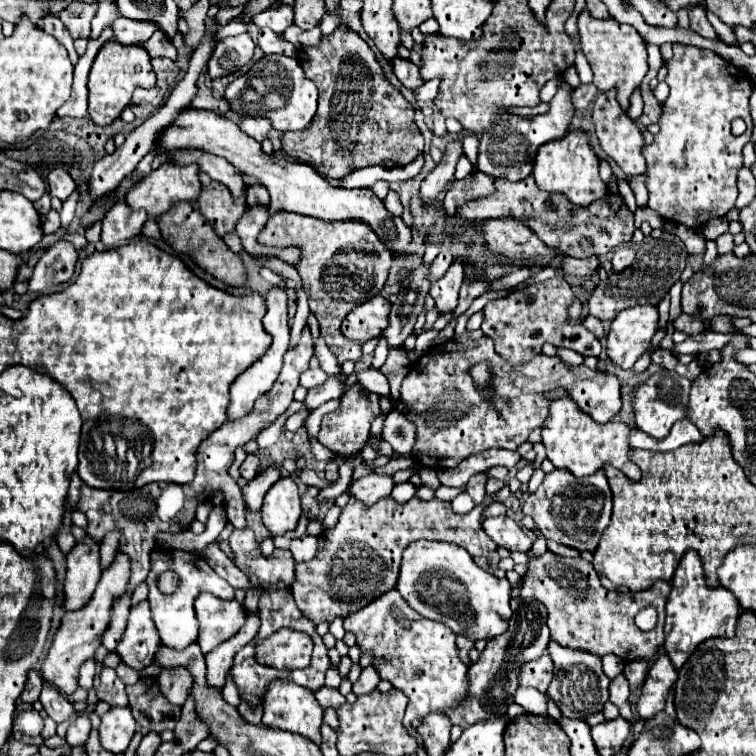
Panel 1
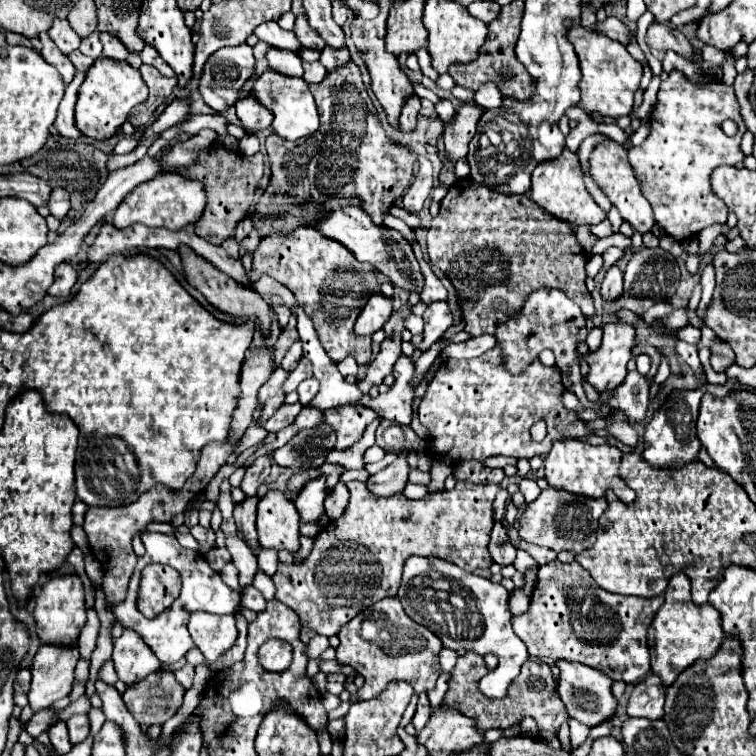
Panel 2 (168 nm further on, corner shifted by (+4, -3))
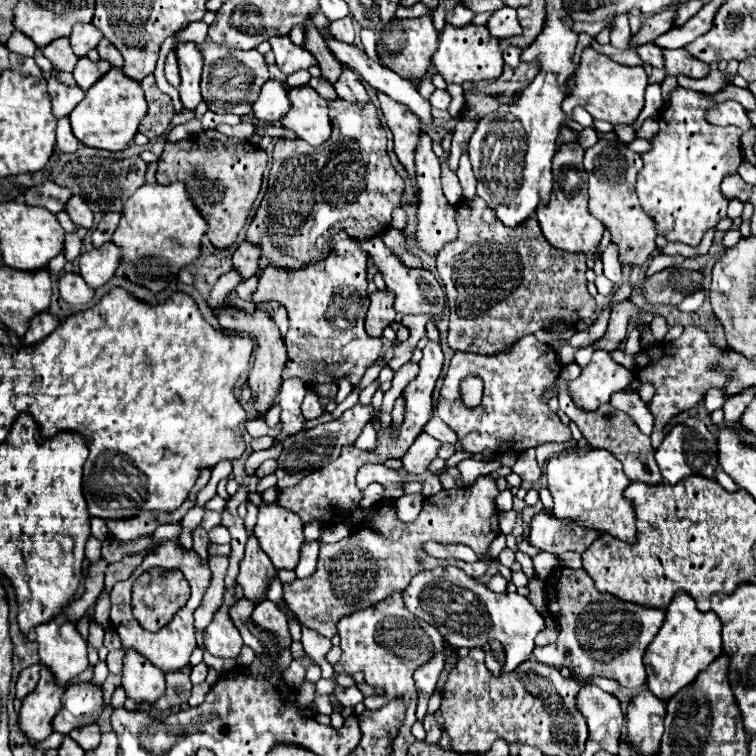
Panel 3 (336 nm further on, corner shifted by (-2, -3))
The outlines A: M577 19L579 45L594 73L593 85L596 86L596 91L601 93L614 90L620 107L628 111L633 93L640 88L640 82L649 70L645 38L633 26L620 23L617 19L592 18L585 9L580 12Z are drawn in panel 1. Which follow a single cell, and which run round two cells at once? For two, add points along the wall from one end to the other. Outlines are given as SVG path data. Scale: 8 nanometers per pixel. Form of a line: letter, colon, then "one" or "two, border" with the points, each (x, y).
A: one

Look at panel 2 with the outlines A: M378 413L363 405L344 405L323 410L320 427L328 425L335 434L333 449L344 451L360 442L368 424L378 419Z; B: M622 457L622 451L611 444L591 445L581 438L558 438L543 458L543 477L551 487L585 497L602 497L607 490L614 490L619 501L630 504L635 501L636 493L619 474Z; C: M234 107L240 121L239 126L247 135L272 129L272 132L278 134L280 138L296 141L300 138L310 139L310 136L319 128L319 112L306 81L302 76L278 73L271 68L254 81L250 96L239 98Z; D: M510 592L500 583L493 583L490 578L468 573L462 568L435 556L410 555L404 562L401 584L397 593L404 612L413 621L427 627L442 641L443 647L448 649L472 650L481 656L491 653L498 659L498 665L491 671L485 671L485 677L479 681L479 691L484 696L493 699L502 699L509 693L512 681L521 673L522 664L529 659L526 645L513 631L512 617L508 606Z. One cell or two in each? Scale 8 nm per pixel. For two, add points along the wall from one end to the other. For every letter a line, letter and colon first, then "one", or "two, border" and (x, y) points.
A: one
B: one
C: two, border (250, 96), (271, 112), (272, 120), (270, 126), (272, 128)
D: one

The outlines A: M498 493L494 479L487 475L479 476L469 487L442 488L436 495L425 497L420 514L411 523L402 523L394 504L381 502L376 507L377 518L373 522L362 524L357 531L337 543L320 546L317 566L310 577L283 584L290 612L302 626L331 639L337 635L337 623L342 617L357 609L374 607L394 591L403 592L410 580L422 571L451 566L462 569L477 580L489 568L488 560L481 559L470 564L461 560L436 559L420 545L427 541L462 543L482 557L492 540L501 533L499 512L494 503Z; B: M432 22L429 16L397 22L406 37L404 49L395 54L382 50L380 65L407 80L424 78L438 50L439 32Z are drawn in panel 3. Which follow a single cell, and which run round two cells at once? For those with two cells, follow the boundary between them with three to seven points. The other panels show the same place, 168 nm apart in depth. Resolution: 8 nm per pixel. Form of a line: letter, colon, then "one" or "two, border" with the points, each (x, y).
A: one
B: one

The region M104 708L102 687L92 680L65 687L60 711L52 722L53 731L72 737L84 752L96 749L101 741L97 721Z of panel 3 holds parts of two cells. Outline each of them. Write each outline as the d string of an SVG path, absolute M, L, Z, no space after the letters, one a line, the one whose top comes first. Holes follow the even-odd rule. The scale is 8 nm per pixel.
M92 680L65 687L60 711L52 722L53 731L69 735L73 729L97 724L104 708L102 687Z
M98 724L85 725L73 729L69 737L72 737L72 740L76 741L84 752L87 752L98 747L101 741L101 731Z

